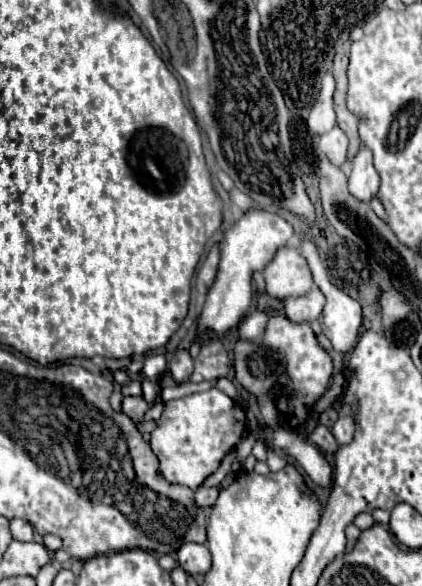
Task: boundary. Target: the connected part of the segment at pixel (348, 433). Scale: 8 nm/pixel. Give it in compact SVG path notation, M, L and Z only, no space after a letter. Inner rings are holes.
M353 415L339 417L335 421L335 425L333 425L331 431L333 431L333 435L335 435L335 439L337 439L339 445L349 443L353 439L353 431L355 431L355 419L353 419Z

